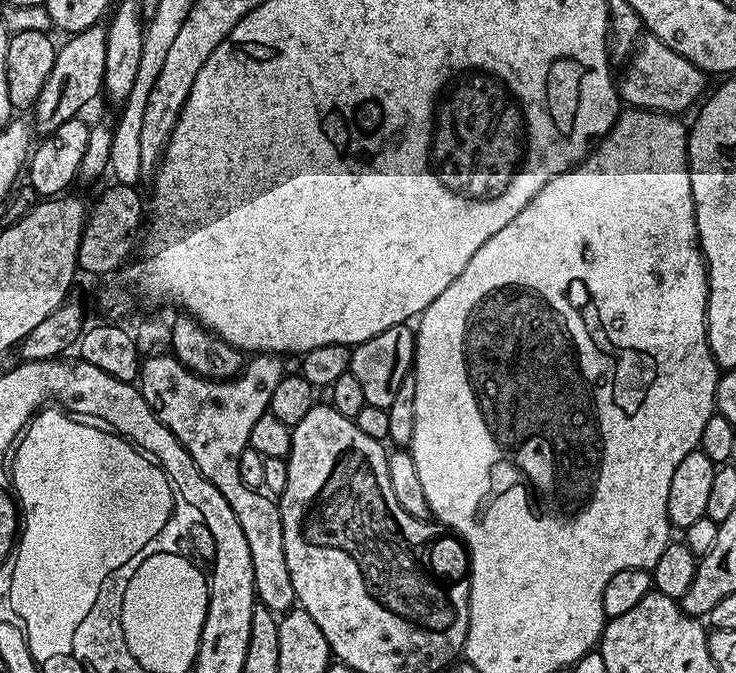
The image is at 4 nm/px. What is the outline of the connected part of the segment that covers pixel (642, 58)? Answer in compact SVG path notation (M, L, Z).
M649 35L641 39L631 53L626 67L628 69L621 76L619 73L618 91L621 101L629 109L681 114L680 112L686 111L692 103L695 105L705 95L706 73L682 58L682 54L670 50L670 46L666 46L657 36Z

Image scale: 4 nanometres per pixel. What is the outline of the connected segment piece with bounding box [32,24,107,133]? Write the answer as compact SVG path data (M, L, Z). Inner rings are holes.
M99 24L94 27L87 28L84 31L73 33L67 40L65 45L62 44L56 51L54 69L50 72L50 77L46 80L46 84L42 88L42 93L32 109L34 115L35 129L37 131L49 133L56 129L68 120L75 119L80 110L88 103L90 103L96 96L99 97L103 89L103 80L105 74L106 62L106 34L107 27Z

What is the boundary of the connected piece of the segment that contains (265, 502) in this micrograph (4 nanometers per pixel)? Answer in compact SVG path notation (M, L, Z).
M155 354L149 355L139 365L138 377L138 387L146 406L150 406L162 422L162 426L166 426L170 434L174 434L174 438L182 442L186 454L194 458L194 466L202 470L206 479L218 489L218 494L222 494L222 498L230 502L230 510L234 510L234 518L238 518L242 526L242 534L246 534L246 543L250 546L250 558L254 562L256 599L263 607L277 614L289 611L297 603L294 582L290 582L290 570L286 566L280 505L271 495L246 486L246 482L242 482L240 459L249 448L248 439L250 430L254 430L254 422L258 422L258 418L262 418L262 414L268 411L270 394L274 394L278 382L286 374L286 368L280 360L283 359L276 354L256 354L245 363L244 371L239 376L226 380L209 380L206 376L191 372L171 354Z

